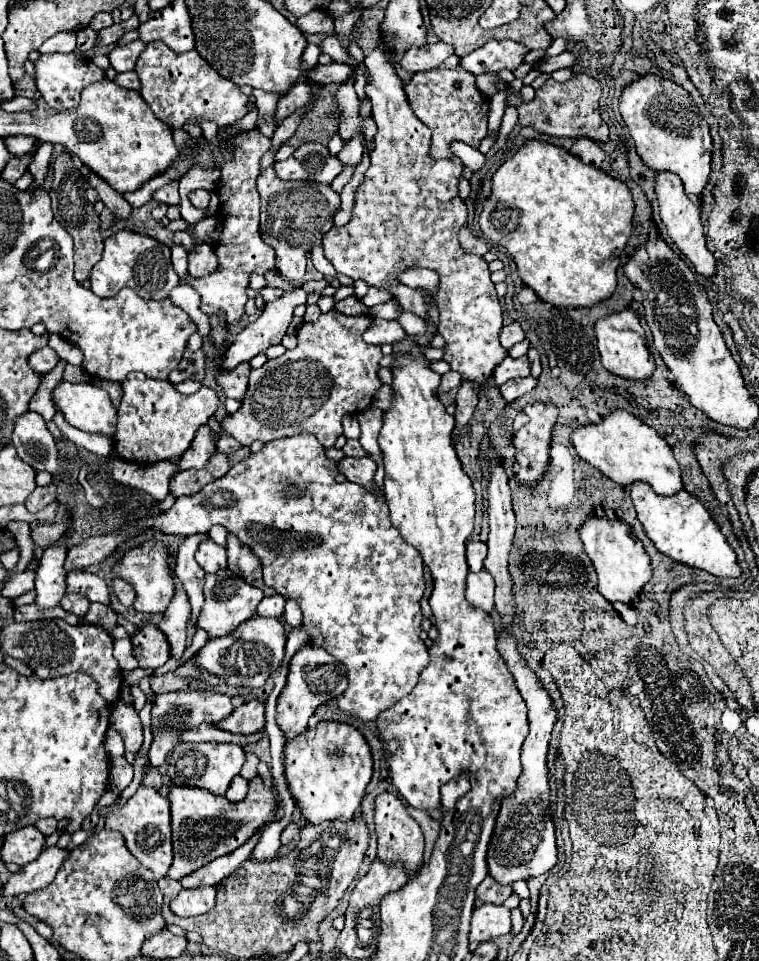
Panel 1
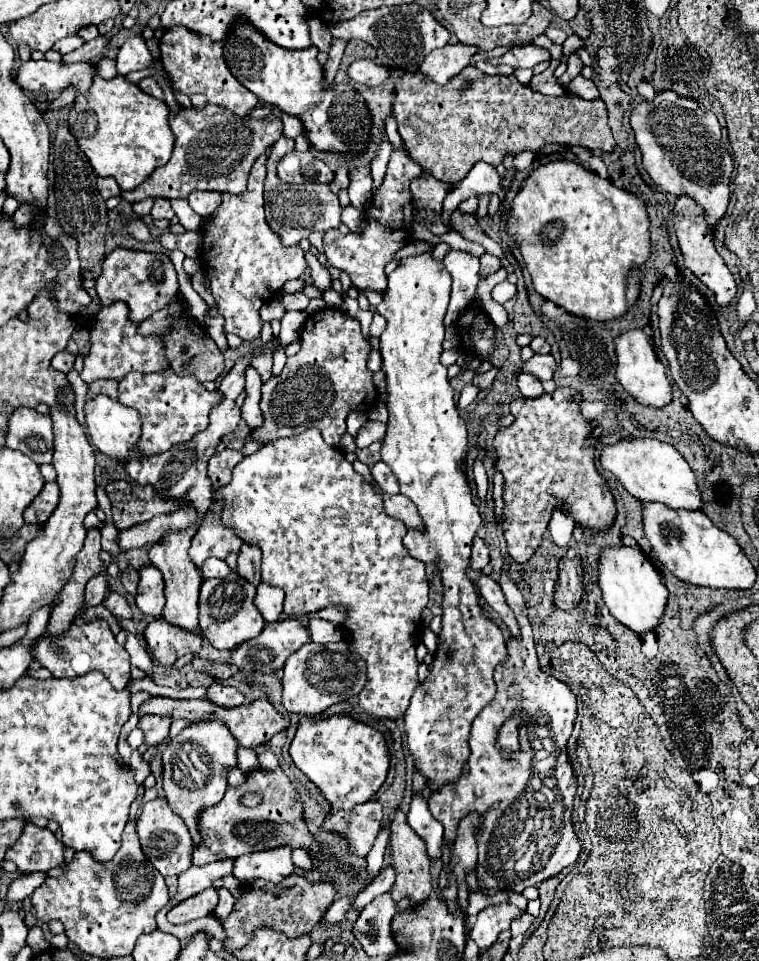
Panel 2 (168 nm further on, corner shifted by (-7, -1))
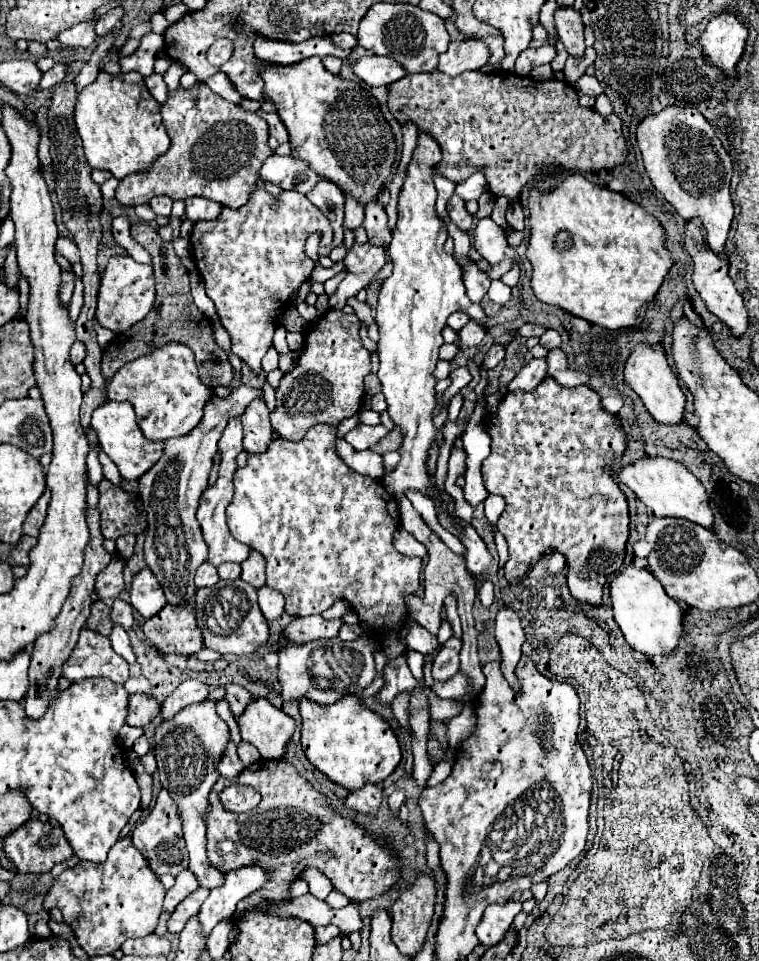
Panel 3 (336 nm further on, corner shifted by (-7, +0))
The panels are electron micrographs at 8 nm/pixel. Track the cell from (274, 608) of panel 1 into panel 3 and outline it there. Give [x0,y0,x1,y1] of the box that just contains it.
[258,586,284,620]

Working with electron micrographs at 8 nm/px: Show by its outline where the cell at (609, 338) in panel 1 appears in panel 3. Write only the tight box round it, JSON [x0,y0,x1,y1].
[624,344,686,424]

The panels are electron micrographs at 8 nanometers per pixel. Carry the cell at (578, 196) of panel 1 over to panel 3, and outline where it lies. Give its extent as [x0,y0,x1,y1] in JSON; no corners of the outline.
[526,174,674,330]

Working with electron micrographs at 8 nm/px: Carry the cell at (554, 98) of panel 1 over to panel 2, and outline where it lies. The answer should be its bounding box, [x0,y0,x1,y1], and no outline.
[392,67,616,183]

